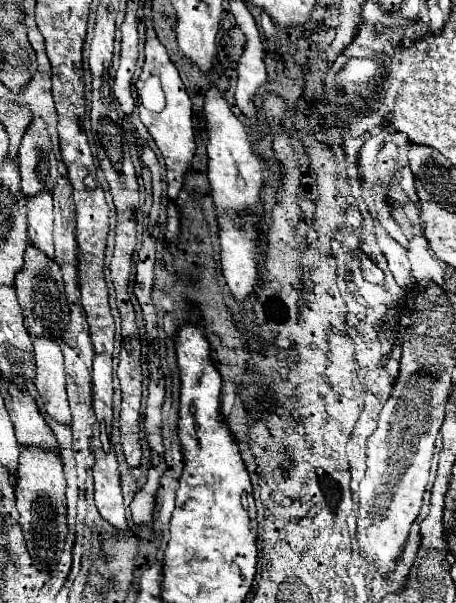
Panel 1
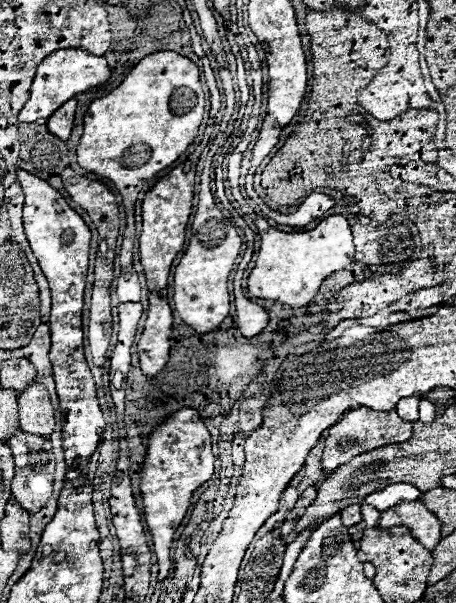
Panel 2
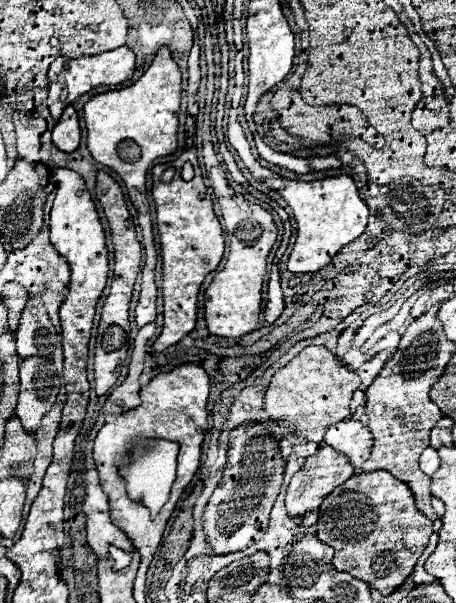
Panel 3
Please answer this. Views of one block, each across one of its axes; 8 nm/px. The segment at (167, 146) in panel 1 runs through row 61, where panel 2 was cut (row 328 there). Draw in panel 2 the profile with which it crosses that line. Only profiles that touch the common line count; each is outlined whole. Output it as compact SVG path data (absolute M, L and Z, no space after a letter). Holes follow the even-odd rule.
M150 302L148 320L136 346L140 368L146 376L156 376L168 362L172 332L172 310L168 302Z

